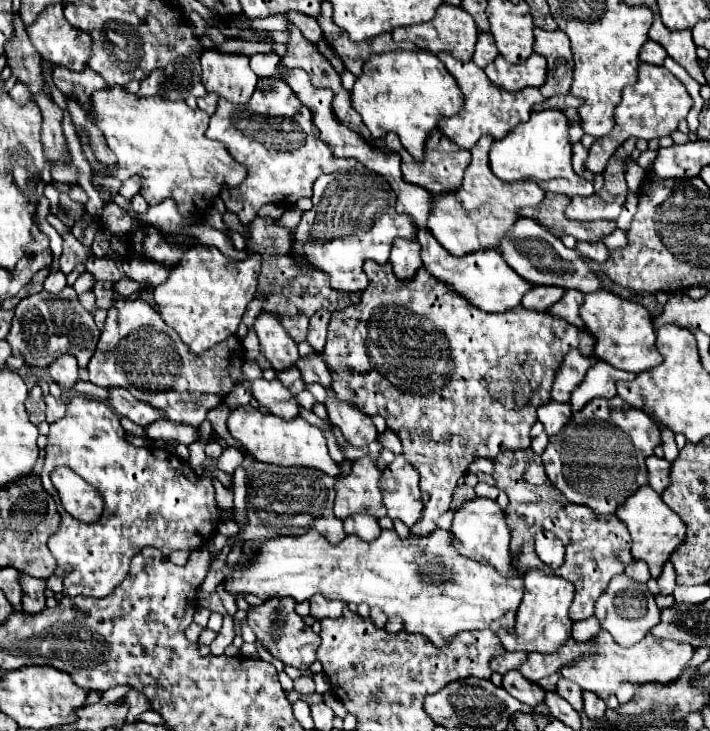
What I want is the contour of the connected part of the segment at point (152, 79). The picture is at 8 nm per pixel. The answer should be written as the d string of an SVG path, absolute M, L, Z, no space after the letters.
M156 69L154 73L150 73L150 77L140 81L140 91L136 93L136 97L154 97L158 93L162 81L164 81L164 71Z

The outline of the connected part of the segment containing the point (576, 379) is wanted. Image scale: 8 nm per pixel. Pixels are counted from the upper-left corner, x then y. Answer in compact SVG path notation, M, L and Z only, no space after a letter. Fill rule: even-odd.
M572 349L564 361L562 367L556 373L554 385L552 385L552 401L560 401L560 403L568 403L570 401L570 393L574 387L578 387L586 375L586 371L596 363L596 357L584 357L580 355L576 349Z

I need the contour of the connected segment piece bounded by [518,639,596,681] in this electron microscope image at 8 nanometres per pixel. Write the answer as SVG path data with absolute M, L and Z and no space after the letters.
M570 639L566 645L562 645L562 649L556 649L554 653L528 653L526 661L522 663L522 669L518 669L518 671L530 681L540 681L542 677L550 677L550 675L558 673L560 667L564 667L566 663L570 663L594 649L596 647L592 641L578 643L578 641Z

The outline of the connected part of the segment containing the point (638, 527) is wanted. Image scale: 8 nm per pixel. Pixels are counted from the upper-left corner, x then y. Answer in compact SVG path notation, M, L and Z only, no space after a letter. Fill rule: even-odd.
M650 485L640 487L632 497L628 497L616 511L616 515L626 523L628 533L632 537L632 555L634 559L646 561L650 567L652 579L662 575L662 567L670 561L672 553L682 545L686 537L686 523L660 499L660 495L650 489Z

